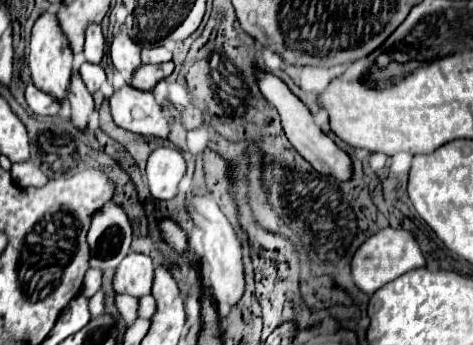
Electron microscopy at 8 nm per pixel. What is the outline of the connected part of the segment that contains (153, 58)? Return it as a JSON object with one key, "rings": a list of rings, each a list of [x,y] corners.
{"rings":[[[152,47],[152,49],[142,49],[142,63],[164,63],[170,61],[172,53],[166,47]]]}

